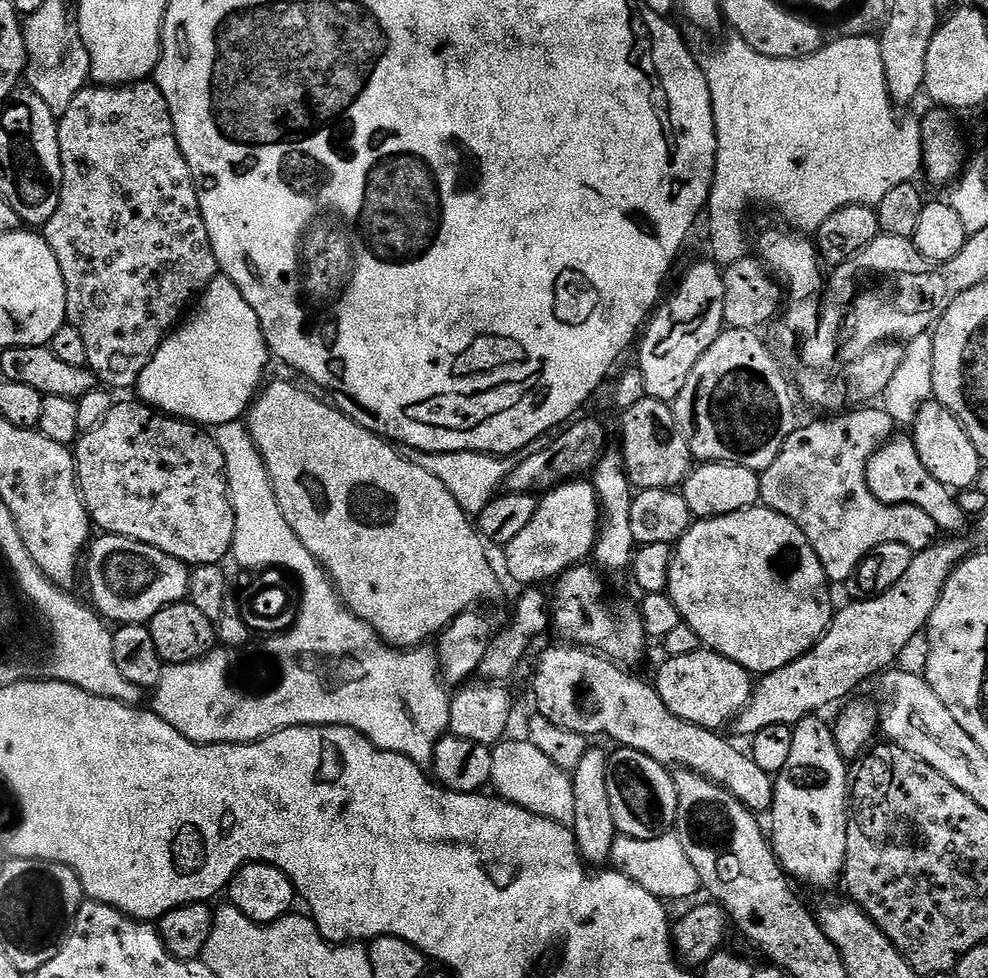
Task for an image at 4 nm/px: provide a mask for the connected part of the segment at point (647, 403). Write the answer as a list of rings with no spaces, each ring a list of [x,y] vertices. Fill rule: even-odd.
[[[646,398],[638,402],[638,406],[627,409],[623,416],[619,447],[622,449],[624,469],[628,472],[628,479],[640,490],[679,489],[694,467],[694,457],[678,426],[673,405],[663,400]]]

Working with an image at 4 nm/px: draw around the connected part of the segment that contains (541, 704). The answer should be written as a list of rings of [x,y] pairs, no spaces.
[[[557,644],[548,649],[540,658],[534,676],[534,696],[536,698],[537,713],[552,721],[562,729],[578,733],[587,738],[606,734],[614,743],[621,747],[632,748],[654,758],[665,766],[680,764],[685,769],[704,776],[707,780],[721,785],[738,802],[746,805],[750,811],[763,814],[772,806],[774,798],[773,773],[761,770],[758,762],[747,751],[735,748],[726,737],[720,736],[719,731],[710,728],[699,728],[685,720],[677,720],[675,714],[668,711],[662,698],[651,683],[635,680],[631,671],[621,670],[617,663],[593,649],[581,648],[579,645]]]

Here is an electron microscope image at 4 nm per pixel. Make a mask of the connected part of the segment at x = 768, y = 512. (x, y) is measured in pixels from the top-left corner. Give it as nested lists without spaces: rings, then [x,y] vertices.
[[[757,506],[734,514],[715,516],[709,520],[697,519],[692,527],[688,529],[688,533],[680,540],[677,540],[674,545],[672,566],[668,575],[667,594],[674,602],[674,606],[678,606],[681,621],[688,624],[690,630],[694,630],[694,634],[698,634],[701,645],[705,649],[738,662],[738,666],[742,666],[748,672],[767,674],[774,670],[782,670],[782,666],[802,658],[824,637],[834,619],[832,596],[828,593],[828,588],[830,589],[829,578],[824,573],[822,562],[818,558],[814,546],[810,546],[806,534],[802,534],[802,530],[798,530],[798,526],[794,522],[790,522],[790,518],[778,514],[773,508]]]

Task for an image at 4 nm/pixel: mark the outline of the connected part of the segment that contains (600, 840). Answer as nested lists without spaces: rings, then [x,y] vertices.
[[[589,747],[585,756],[571,773],[574,786],[574,818],[570,825],[576,835],[576,845],[585,865],[604,866],[612,859],[612,847],[618,835],[614,822],[614,810],[610,810],[610,782],[608,762],[610,756],[600,748]]]

